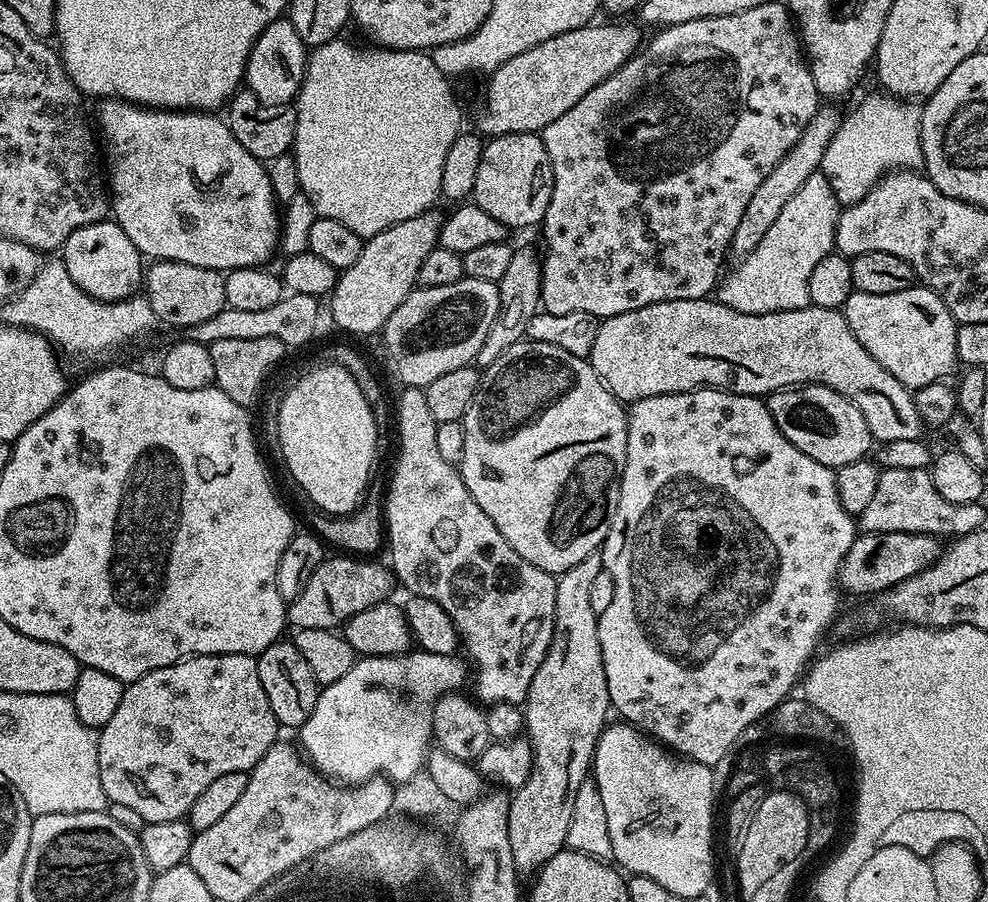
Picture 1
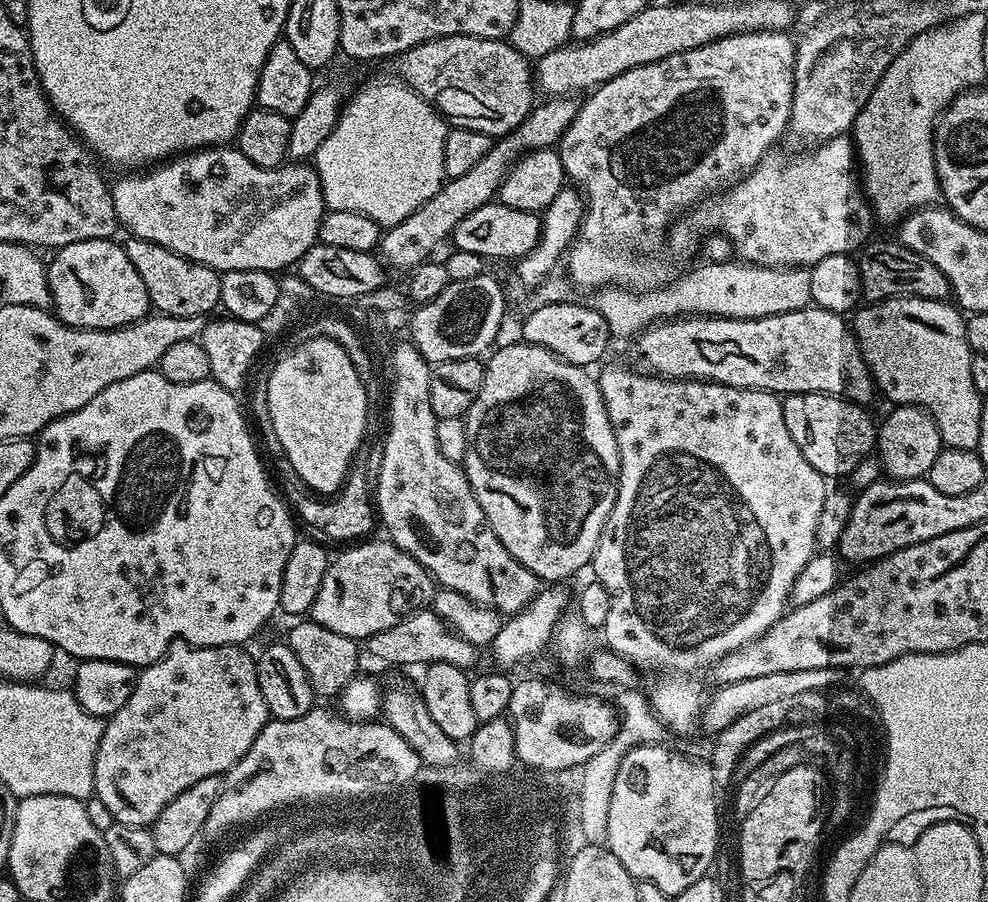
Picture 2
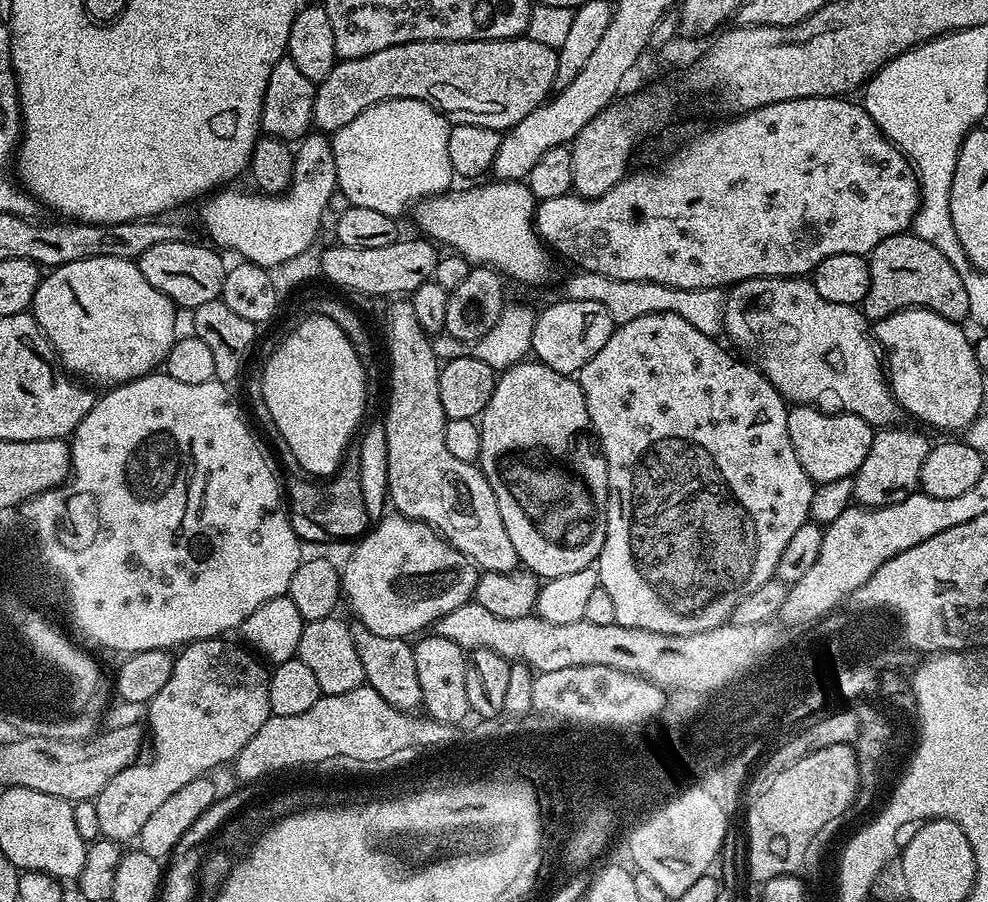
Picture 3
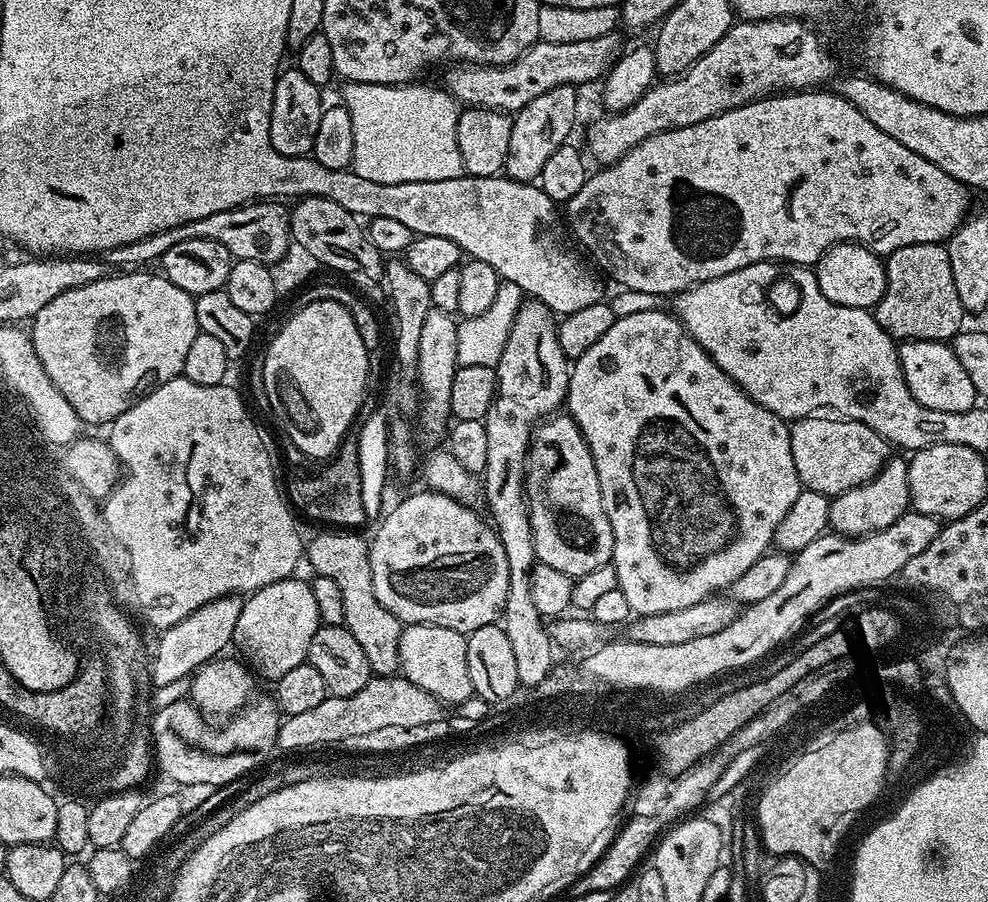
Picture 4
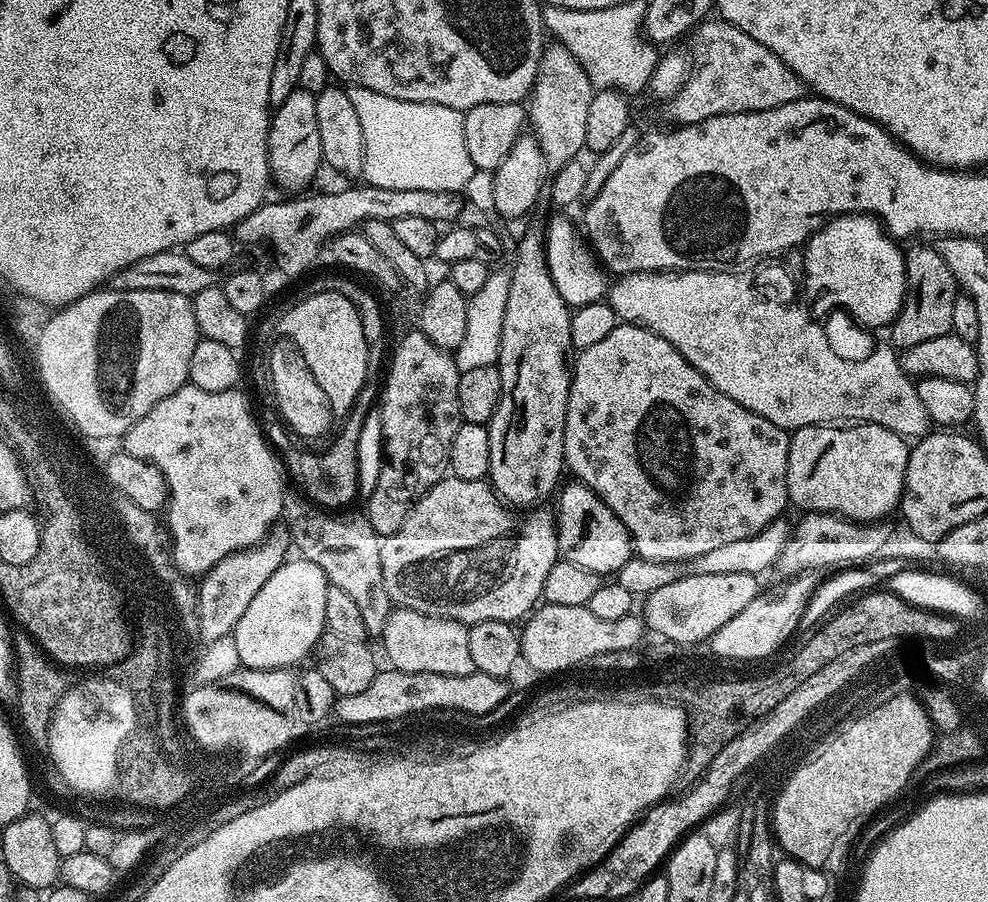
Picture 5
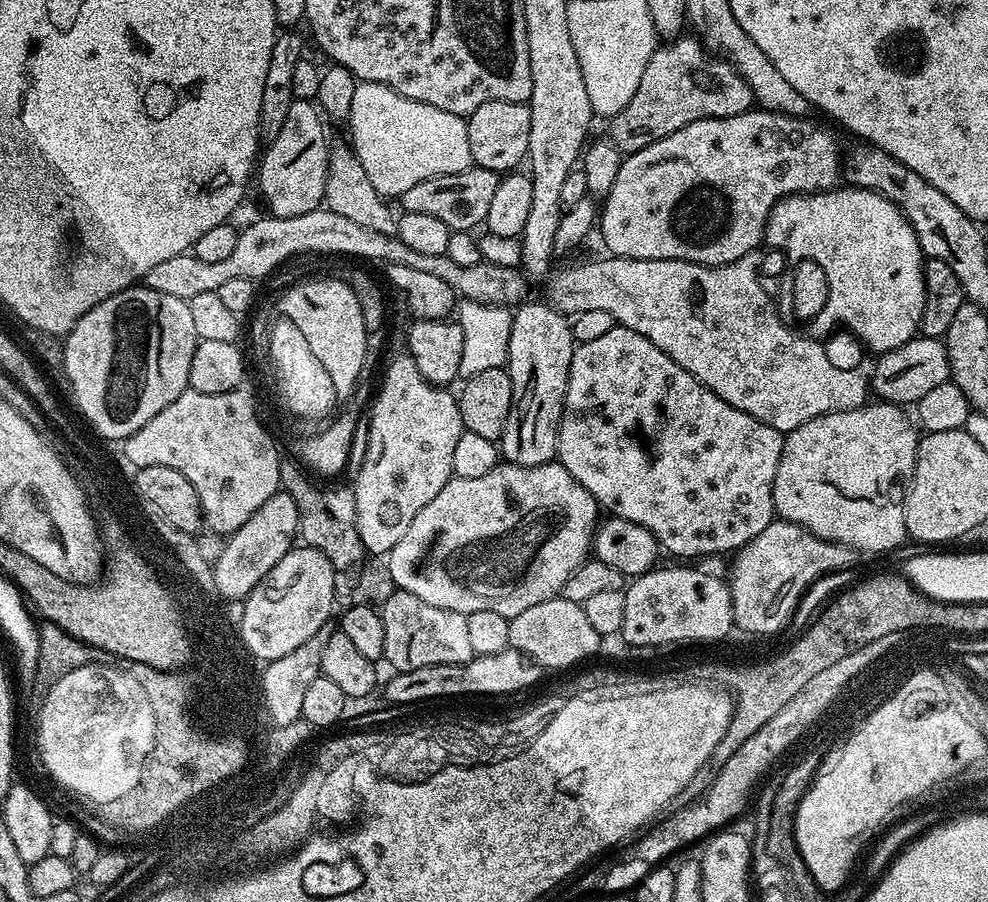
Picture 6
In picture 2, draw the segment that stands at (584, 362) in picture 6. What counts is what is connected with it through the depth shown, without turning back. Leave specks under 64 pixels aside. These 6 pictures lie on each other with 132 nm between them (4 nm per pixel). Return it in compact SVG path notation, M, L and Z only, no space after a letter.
M605 363L598 372L598 383L600 385L600 393L602 394L602 402L606 406L606 414L610 414L610 426L614 430L614 438L618 442L618 454L620 455L620 481L616 487L616 501L612 507L612 512L608 516L606 526L600 535L600 541L596 547L596 553L592 556L590 565L595 579L600 581L602 586L606 586L606 590L610 594L610 615L606 617L602 629L602 635L606 643L607 651L618 653L623 660L635 666L637 669L653 668L656 672L673 672L674 675L669 680L660 680L653 686L650 691L650 703L652 711L656 713L660 723L664 725L669 733L677 732L680 736L688 736L692 731L698 728L701 723L701 712L706 703L706 696L700 693L700 688L692 680L687 680L684 675L692 672L695 668L704 668L715 665L717 660L721 660L726 654L730 654L734 650L738 650L742 646L746 646L750 642L754 642L762 634L766 634L766 630L770 630L770 626L774 626L774 622L778 622L784 616L786 609L790 604L790 593L794 586L794 578L798 578L798 574L802 574L802 566L806 566L806 562L810 562L813 556L817 555L816 531L818 530L818 514L822 514L822 502L826 498L829 485L826 483L826 477L818 470L814 470L814 466L810 466L810 462L806 462L806 458L802 458L802 450L798 450L794 438L790 438L790 430L786 430L786 418L784 417L784 401L775 392L763 392L757 388L735 388L734 386L726 386L725 384L714 384L711 380L670 380L662 376L654 376L643 370L637 370L635 367L627 368L624 364L608 364Z

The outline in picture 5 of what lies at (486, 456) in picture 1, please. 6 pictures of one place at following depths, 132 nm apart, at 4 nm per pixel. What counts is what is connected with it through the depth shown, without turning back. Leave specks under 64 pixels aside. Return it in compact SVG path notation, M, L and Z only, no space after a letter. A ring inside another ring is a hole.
M579 482L565 483L559 489L560 501L554 507L556 518L556 537L560 547L560 556L574 562L574 566L582 566L586 570L594 570L601 578L608 578L611 574L619 574L622 566L631 560L634 555L632 536L622 526L622 522L590 490ZM565 487L565 488L564 488ZM564 488L564 489L563 489Z

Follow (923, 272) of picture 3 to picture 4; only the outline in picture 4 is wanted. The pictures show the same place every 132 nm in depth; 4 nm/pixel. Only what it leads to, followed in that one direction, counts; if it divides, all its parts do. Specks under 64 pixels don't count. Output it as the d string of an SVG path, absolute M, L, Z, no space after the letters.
M915 244L894 250L884 260L886 290L876 304L874 315L878 326L886 330L893 340L943 340L950 342L965 327L966 313L958 289L954 287L954 273L950 270L950 254L944 244Z

